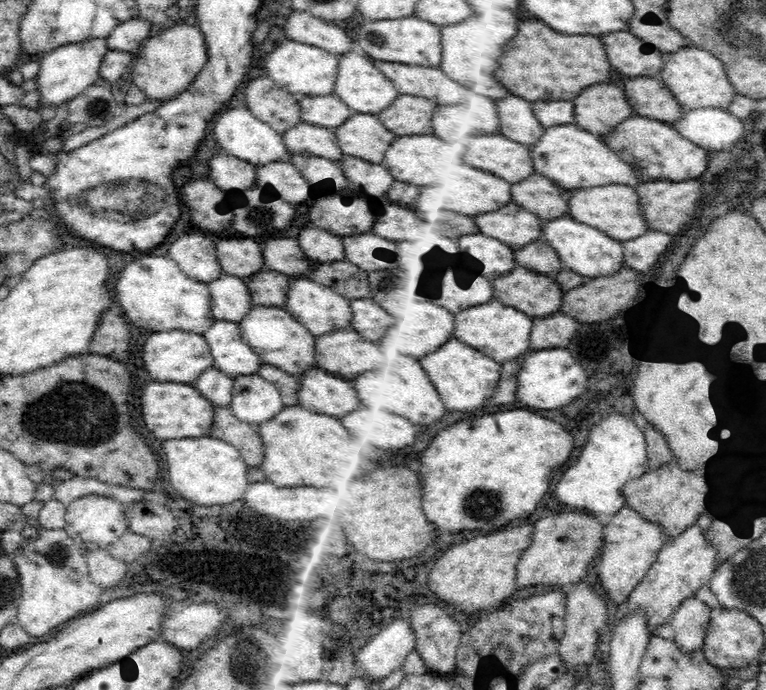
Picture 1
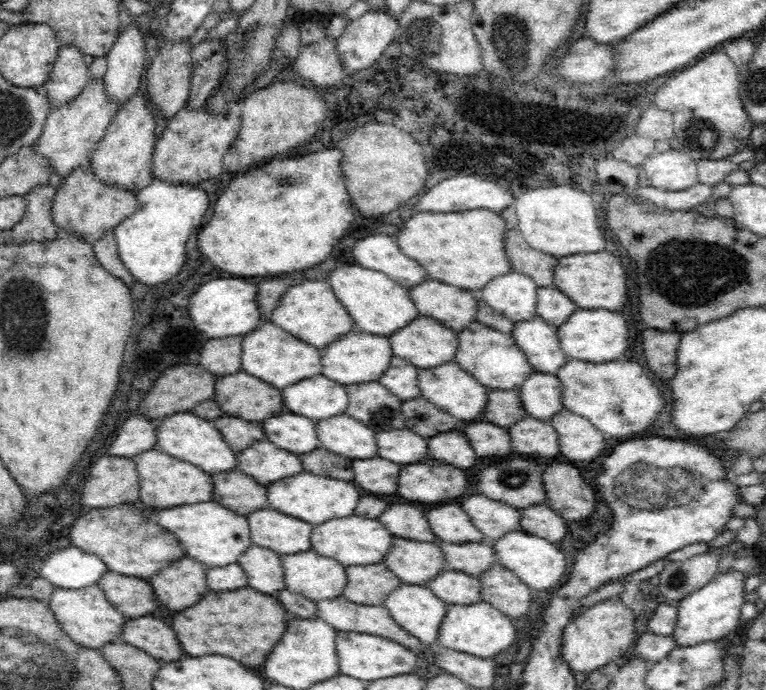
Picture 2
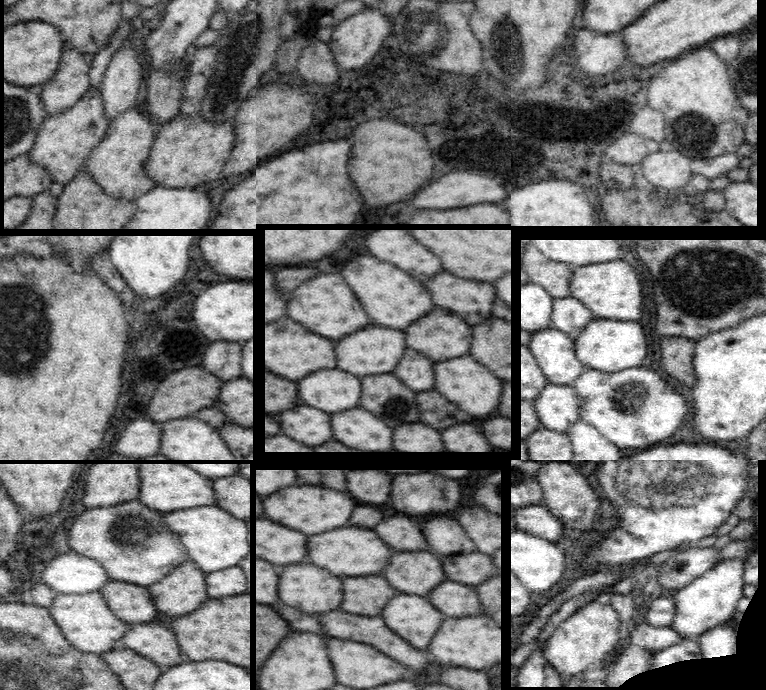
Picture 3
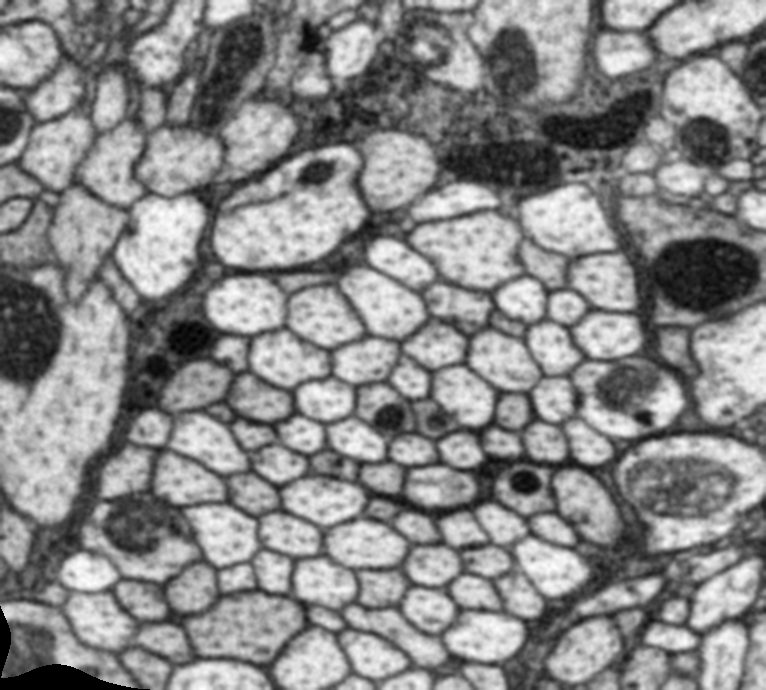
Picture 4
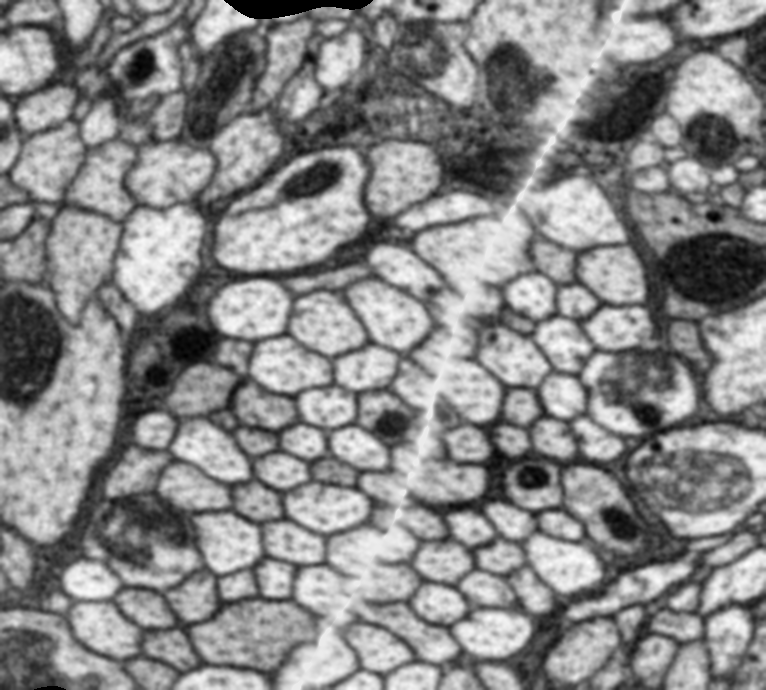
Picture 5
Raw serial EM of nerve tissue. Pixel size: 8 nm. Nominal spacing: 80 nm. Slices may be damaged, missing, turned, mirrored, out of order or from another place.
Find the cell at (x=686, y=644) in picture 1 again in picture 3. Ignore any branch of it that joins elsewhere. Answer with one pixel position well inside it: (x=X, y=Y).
(x=61, y=92)

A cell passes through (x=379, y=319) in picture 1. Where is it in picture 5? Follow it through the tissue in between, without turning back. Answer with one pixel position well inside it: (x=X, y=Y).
(x=415, y=388)

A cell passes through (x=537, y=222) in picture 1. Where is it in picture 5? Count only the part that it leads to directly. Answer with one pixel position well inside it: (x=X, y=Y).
(x=281, y=471)

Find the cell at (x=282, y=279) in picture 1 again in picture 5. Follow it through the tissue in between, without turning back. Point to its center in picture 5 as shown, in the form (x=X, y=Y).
(x=521, y=406)

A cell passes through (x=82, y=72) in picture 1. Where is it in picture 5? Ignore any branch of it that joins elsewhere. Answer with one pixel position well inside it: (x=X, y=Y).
(x=743, y=583)

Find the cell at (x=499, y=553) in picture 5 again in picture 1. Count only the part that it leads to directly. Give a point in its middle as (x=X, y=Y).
(x=306, y=138)

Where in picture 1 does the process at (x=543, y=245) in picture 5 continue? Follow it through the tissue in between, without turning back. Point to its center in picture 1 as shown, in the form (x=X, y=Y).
(x=245, y=438)

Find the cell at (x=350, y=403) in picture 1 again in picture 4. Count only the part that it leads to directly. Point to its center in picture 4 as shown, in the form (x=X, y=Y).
(x=469, y=311)

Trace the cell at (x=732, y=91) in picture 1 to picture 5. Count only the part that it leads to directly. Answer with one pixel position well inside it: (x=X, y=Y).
(x=100, y=626)

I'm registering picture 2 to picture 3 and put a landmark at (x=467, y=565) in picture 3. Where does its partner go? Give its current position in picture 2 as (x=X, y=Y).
(x=477, y=556)

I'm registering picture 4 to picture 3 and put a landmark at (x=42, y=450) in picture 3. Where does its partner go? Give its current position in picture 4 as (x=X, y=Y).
(x=45, y=445)

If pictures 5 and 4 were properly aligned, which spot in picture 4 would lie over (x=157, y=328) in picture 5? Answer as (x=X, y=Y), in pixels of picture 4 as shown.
(x=160, y=322)

